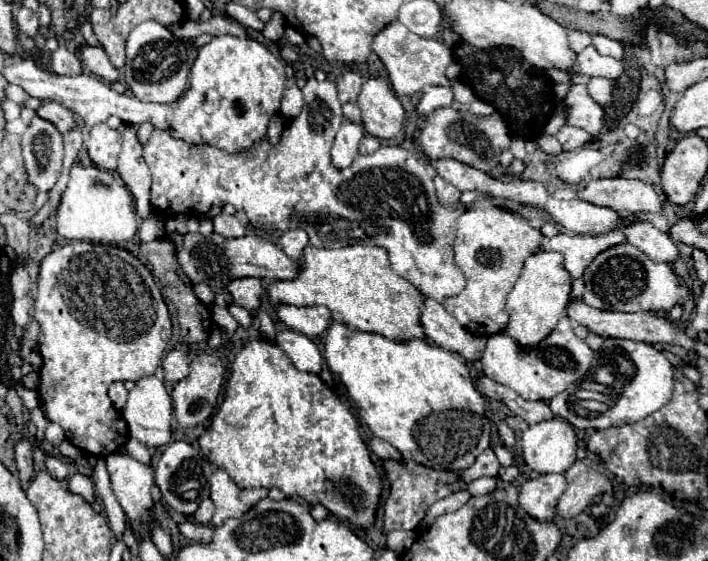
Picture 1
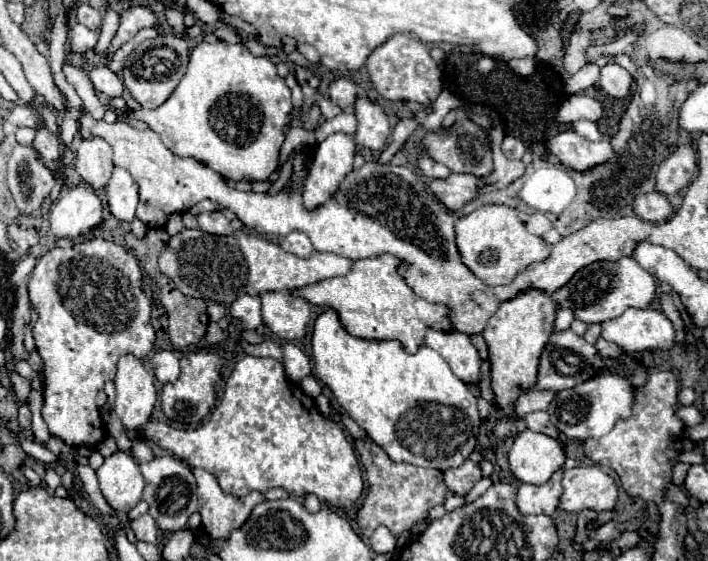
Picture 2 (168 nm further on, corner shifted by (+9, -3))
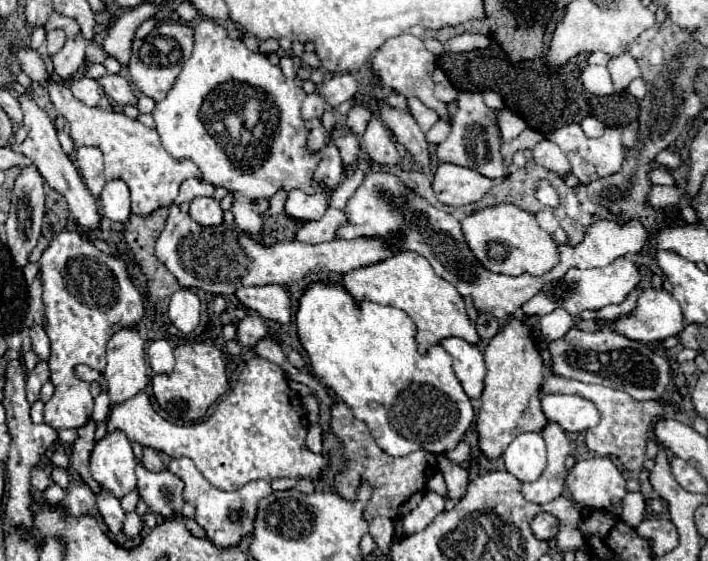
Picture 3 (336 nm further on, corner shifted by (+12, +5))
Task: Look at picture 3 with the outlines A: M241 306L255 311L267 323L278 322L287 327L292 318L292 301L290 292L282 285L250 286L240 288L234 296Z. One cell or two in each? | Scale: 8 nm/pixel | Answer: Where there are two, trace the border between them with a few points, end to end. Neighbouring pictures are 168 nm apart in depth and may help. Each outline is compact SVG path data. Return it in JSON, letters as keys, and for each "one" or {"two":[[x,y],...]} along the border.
{"A":"one"}

